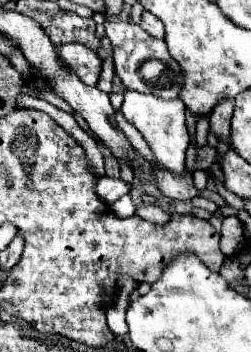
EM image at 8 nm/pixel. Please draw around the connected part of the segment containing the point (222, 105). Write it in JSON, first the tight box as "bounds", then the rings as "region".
{"bounds":[209,98,235,142],"region":[[[223,98],[223,100],[219,100],[219,104],[209,114],[211,132],[219,138],[225,138],[227,142],[229,142],[229,122],[231,122],[231,116],[233,116],[233,108],[235,108],[235,100]]]}

